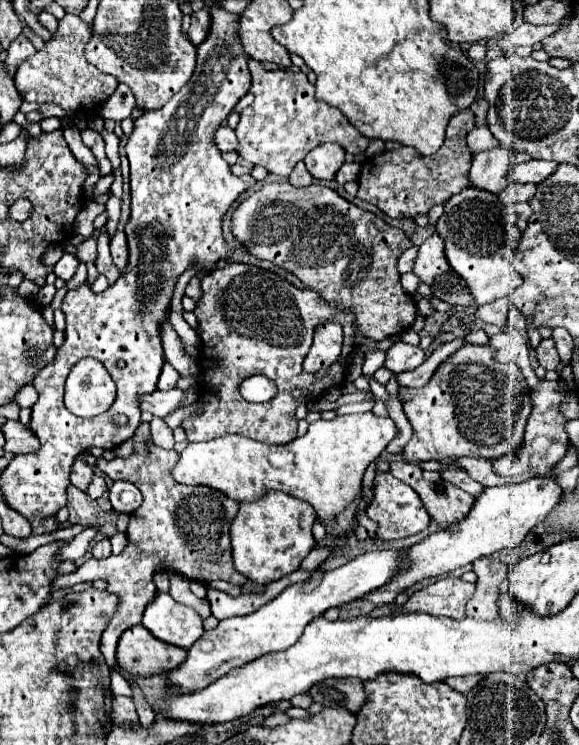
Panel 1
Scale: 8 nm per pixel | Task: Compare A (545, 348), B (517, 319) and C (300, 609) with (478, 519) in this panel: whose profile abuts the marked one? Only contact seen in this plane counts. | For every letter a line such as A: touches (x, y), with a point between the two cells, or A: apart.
A: apart
B: apart
C: touches (390, 580)

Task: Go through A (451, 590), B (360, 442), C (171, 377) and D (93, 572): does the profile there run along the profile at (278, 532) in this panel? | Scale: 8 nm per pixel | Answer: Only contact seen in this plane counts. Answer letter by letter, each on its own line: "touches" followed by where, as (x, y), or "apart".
A: apart
B: touches (285, 494)
C: apart
D: touches (231, 547)

